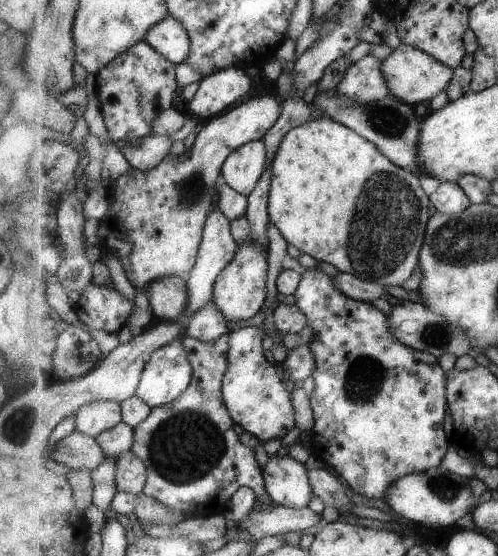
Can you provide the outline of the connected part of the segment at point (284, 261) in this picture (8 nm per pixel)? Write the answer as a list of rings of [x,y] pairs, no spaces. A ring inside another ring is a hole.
[[[272,223],[268,224],[266,233],[268,233],[268,239],[270,239],[267,249],[268,283],[266,283],[266,287],[268,287],[268,297],[266,297],[266,303],[275,306],[275,298],[279,294],[276,282],[280,273],[286,269],[292,269],[292,271],[296,271],[296,273],[301,275],[304,272],[304,268],[300,265],[298,259],[288,256],[286,252],[287,241]]]

